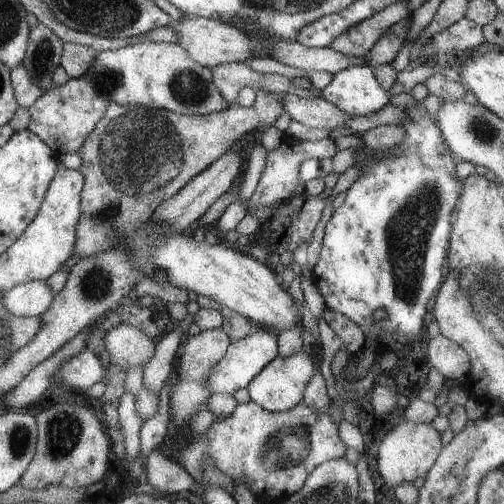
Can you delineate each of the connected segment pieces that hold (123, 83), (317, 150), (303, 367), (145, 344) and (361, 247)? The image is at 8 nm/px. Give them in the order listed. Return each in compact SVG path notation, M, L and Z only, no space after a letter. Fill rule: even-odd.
M144 41L128 44L113 51L102 51L97 54L84 76L70 79L64 85L54 84L32 106L29 106L31 119L27 129L40 137L40 140L59 158L61 154L79 150L87 134L95 128L110 104L118 104L125 108L144 105L146 108L164 109L183 115L209 115L227 108L226 100L213 83L213 72L210 67L192 60L180 43Z
M292 137L284 138L273 151L267 151L266 164L251 196L251 208L262 209L277 201L287 201L293 196L296 186L301 183L300 164L310 158L333 158L337 153L336 145L330 137L325 139L306 141L297 140Z
M304 351L273 358L247 385L247 392L252 401L269 411L287 411L302 402L304 391L310 379L316 374L314 360Z
M120 323L106 331L103 345L112 364L125 371L133 366L145 367L155 353L156 340L130 323Z
M418 101L417 106L406 106L405 108L405 122L402 126L405 128L405 136L399 142L400 148L402 148L402 154L396 158L388 158L376 160L371 157L363 157L355 166L359 166L364 170L364 173L356 182L350 185L350 188L346 190L346 198L340 208L333 212L330 220L328 220L325 226L325 233L323 236L321 257L318 258L318 262L313 266L311 270L312 284L316 284L320 294L323 296L326 308L346 314L350 320L354 320L360 328L362 328L364 334L371 332L378 342L378 349L384 350L381 347L381 335L383 332L400 332L401 334L418 334L422 328L424 322L424 314L426 314L426 308L428 308L428 302L432 300L432 296L436 294L436 290L441 287L440 282L444 281L446 277L446 264L447 264L447 248L450 242L450 232L452 230L452 224L454 218L450 216L456 200L458 200L458 192L463 191L460 189L460 182L456 180L455 166L458 162L450 157L447 144L439 131L439 127L436 126L436 120L432 118L432 114L428 112L422 106L422 101ZM376 309L385 310L385 319L379 322L374 320L374 311Z

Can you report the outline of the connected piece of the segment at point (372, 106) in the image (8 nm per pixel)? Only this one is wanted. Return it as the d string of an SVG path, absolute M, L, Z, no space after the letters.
M354 65L336 74L320 92L329 102L350 117L366 116L390 102L388 94L370 65Z

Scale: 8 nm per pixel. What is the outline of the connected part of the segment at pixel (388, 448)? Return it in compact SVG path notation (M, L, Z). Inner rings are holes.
M406 418L400 423L384 436L377 456L380 475L392 490L402 483L413 484L419 476L425 477L443 449L440 434L430 423L415 423Z

